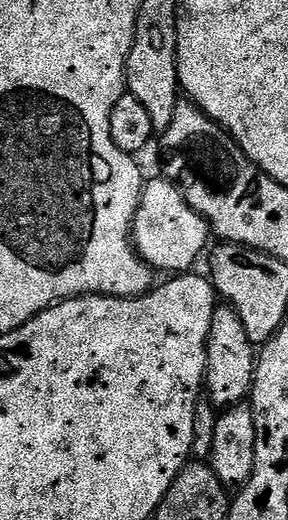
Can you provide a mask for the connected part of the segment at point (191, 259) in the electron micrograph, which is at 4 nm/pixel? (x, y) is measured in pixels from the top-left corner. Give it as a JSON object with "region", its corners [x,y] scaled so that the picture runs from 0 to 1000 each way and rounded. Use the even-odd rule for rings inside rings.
{"region":[[[545,344],[545,348],[517,346],[503,354],[500,373],[486,377],[486,396],[472,417],[458,423],[458,469],[483,487],[497,508],[531,519],[559,517],[563,523],[583,525],[569,529],[622,529],[656,523],[677,512],[667,508],[691,498],[694,485],[708,477],[715,477],[712,481],[726,477],[722,456],[729,458],[729,435],[701,421],[701,413],[688,413],[667,404],[660,390],[646,390],[632,367],[601,348]]]}

